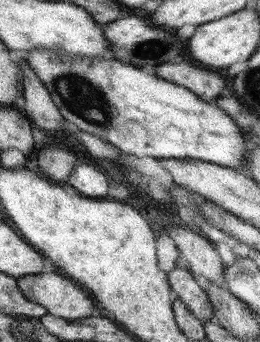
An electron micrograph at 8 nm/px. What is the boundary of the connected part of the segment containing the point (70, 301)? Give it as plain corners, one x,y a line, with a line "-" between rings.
55,271
25,275
19,280
21,293
29,300
44,306
48,314
70,321
85,316
101,316
97,306
93,308
91,295
67,276

